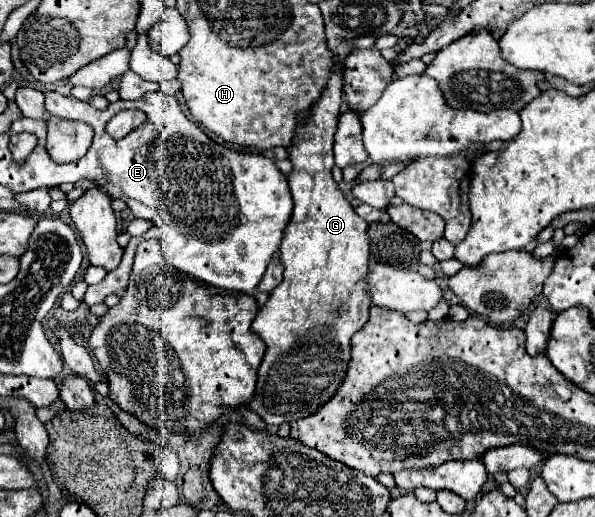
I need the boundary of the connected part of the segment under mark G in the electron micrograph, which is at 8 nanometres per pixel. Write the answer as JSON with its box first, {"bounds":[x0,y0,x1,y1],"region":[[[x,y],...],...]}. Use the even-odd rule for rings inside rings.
{"bounds":[249,73,369,427],"region":[[[333,73],[323,95],[317,103],[313,103],[313,115],[309,121],[295,131],[293,143],[289,147],[289,159],[293,163],[293,171],[287,177],[289,189],[293,195],[293,213],[291,221],[285,227],[281,239],[281,261],[283,261],[283,281],[269,293],[267,303],[259,309],[251,329],[265,341],[267,353],[259,367],[259,381],[255,389],[255,397],[249,407],[265,421],[267,427],[279,427],[281,423],[291,423],[295,419],[303,419],[315,413],[323,403],[327,403],[341,381],[345,379],[345,371],[349,365],[349,349],[351,337],[367,323],[369,319],[369,295],[365,295],[365,271],[369,263],[369,239],[367,239],[367,223],[353,211],[347,203],[345,195],[337,187],[331,167],[333,161],[333,137],[341,113],[341,93],[343,79]]]}

